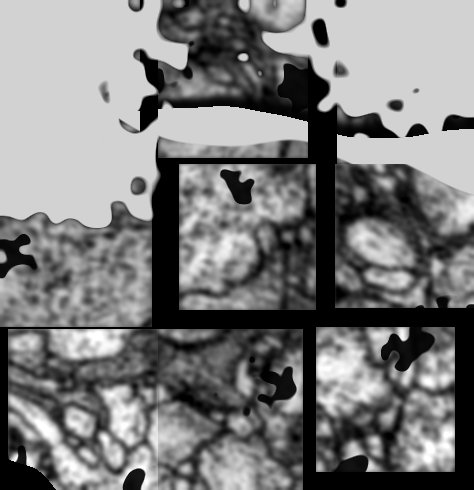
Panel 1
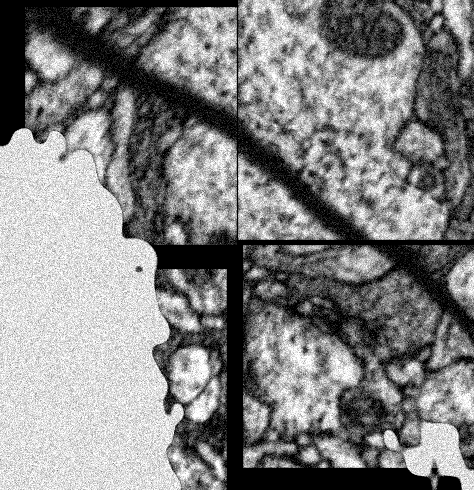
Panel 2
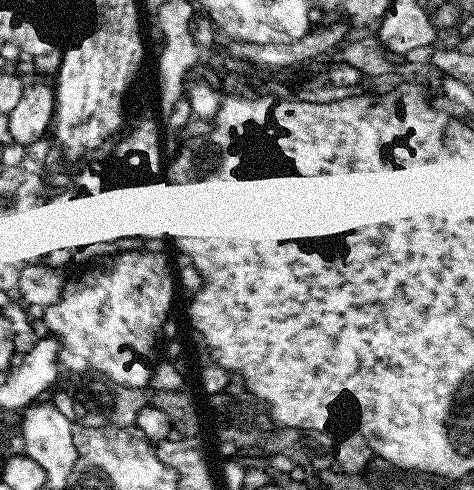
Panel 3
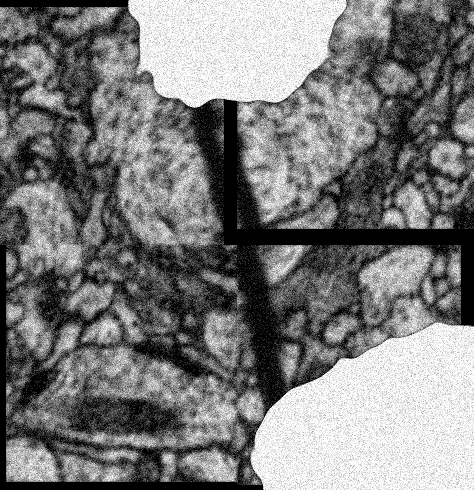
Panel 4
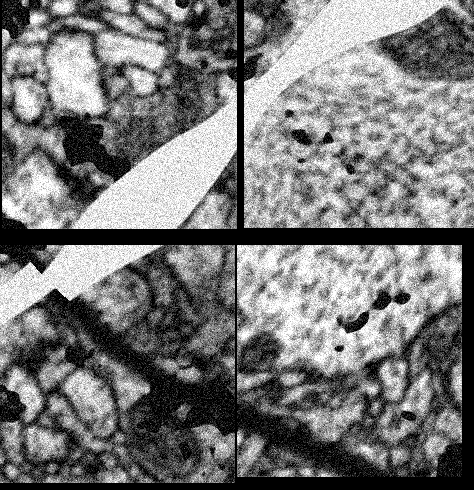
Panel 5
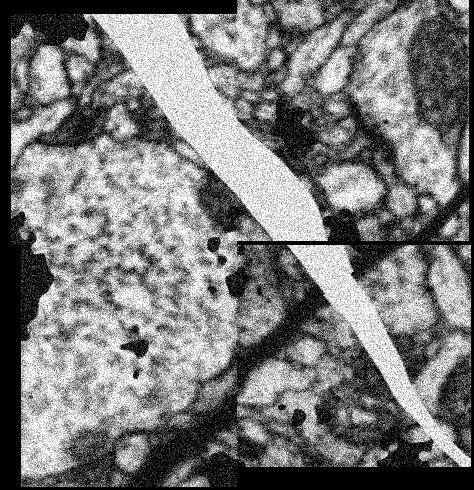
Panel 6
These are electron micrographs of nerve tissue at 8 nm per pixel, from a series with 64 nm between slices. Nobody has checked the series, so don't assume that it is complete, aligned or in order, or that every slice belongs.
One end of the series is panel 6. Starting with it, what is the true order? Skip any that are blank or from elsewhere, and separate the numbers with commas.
6, 5, 4, 3, 2, 1

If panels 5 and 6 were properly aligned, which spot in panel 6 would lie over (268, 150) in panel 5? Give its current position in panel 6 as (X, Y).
(191, 358)

